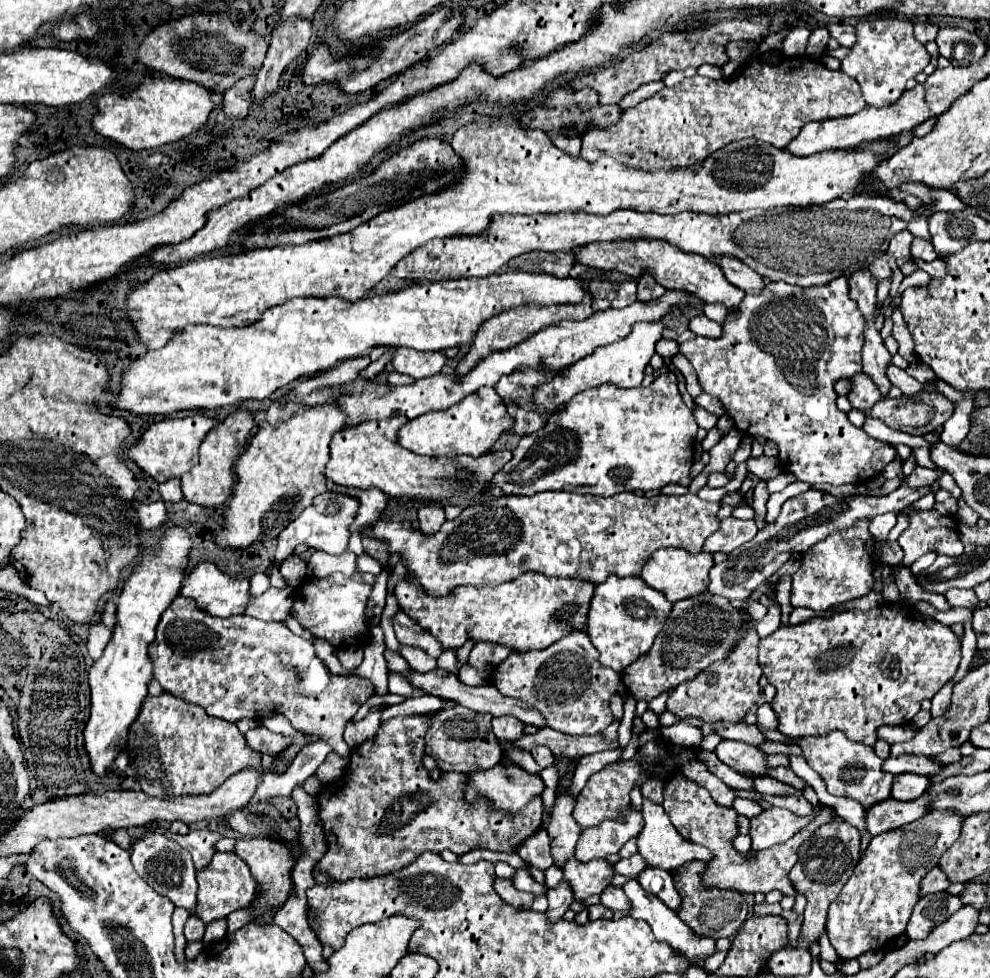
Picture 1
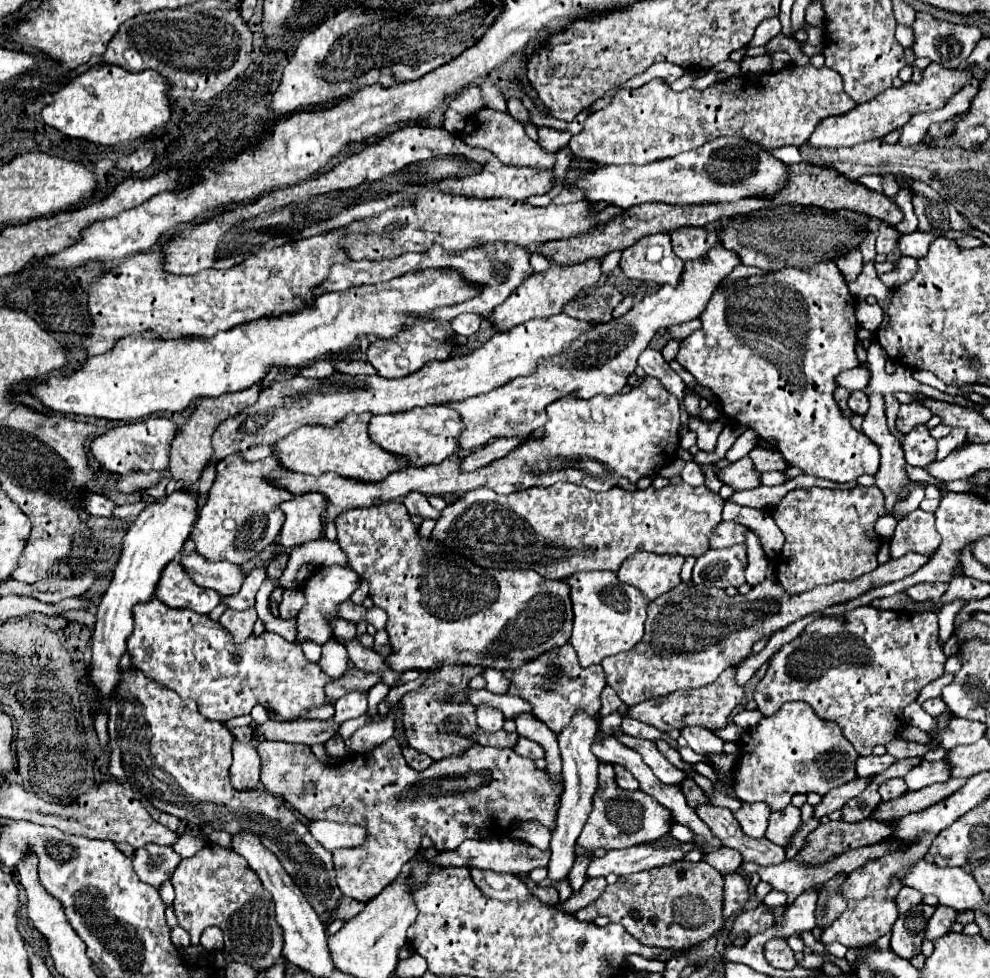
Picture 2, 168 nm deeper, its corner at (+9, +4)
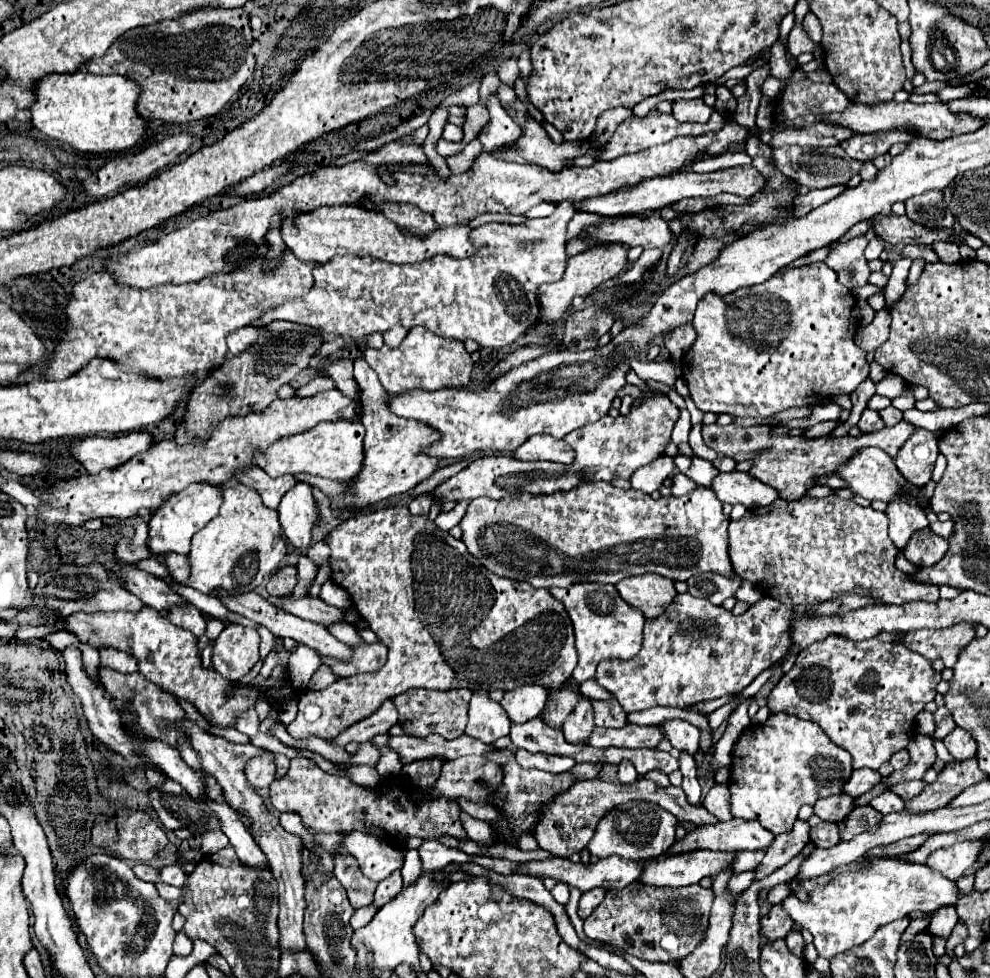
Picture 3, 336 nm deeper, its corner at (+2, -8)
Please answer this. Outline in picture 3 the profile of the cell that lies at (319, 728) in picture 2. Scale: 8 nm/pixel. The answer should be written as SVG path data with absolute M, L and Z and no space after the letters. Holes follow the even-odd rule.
M385 701L371 717L359 721L359 725L351 725L351 729L345 729L343 733L339 733L339 737L335 737L335 741L331 743L337 747L345 747L351 741L365 743L379 733L387 733L389 727L395 723L397 723L397 709L393 701Z

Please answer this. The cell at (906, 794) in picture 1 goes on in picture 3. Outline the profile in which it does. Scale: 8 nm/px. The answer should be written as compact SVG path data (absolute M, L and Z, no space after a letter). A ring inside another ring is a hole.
M885 791L885 793L881 793L879 797L875 797L871 801L871 807L875 807L879 813L887 815L887 813L893 813L893 811L903 811L905 809L905 801L897 793Z

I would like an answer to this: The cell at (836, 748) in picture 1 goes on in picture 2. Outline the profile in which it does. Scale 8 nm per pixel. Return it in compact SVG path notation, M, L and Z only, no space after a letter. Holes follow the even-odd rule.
M784 703L774 715L762 717L754 729L748 729L740 737L740 755L732 771L734 791L736 791L736 797L744 803L762 801L770 807L770 811L780 811L788 807L792 795L796 793L824 795L828 793L828 789L840 787L842 783L856 779L854 759L858 759L858 753L842 737L840 727L836 723L820 719L808 703Z

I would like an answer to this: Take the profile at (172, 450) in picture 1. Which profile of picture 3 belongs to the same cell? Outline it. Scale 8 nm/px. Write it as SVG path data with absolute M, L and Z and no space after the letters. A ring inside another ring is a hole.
M127 433L121 437L87 437L71 445L73 455L83 463L83 467L97 475L103 469L117 469L137 453L153 447L151 433Z

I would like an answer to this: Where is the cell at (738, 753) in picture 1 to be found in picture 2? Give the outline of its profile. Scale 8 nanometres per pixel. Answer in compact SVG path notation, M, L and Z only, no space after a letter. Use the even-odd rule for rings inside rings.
M684 727L680 731L680 735L688 741L688 745L700 753L700 755L708 755L708 753L722 753L722 745L724 741L718 739L710 729L704 729L704 727Z

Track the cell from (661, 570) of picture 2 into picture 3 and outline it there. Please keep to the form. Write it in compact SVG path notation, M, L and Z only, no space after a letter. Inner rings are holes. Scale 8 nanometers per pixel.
M645 573L643 577L627 577L615 587L619 595L637 607L647 619L665 613L667 605L671 605L677 595L675 581L667 577L655 577L653 573Z

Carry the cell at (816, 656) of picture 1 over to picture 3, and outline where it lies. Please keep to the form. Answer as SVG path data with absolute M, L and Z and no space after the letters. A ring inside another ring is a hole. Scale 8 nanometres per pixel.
M881 633L879 637L871 637L871 641L847 641L847 637L827 637L827 641L817 641L815 645L809 645L807 649L803 649L797 659L795 659L795 665L789 673L785 673L781 677L781 681L775 685L775 689L769 693L767 697L767 707L771 711L771 715L775 713L789 713L789 715L795 715L795 717L801 717L801 719L809 719L809 721L815 721L821 729L825 729L825 733L831 737L831 741L843 749L847 749L853 757L853 767L855 769L861 769L861 767L869 767L869 769L879 769L883 763L887 763L891 759L893 753L901 751L907 747L909 739L913 737L913 731L915 731L915 717L917 713L923 711L923 707L935 699L937 695L937 683L941 681L941 673L937 673L931 665L931 661L927 661L923 655L919 653L913 653L911 649L907 649L907 645L903 645L903 637L905 633Z

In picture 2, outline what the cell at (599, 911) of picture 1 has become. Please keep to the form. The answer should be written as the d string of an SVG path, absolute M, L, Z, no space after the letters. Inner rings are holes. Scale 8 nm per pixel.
M680 861L680 865L668 865L668 869L640 871L608 885L596 903L580 909L576 917L580 921L608 917L612 923L624 925L634 939L640 937L642 945L680 951L710 939L724 925L722 875L706 861Z

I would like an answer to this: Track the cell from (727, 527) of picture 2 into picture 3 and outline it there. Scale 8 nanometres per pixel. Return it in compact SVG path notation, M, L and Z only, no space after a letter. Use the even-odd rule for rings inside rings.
M829 495L825 499L817 499L817 497L801 497L799 501L783 501L783 499L777 499L773 501L771 505L767 507L755 507L755 509L749 509L745 513L743 519L739 521L731 521L729 523L729 557L731 557L731 565L733 569L747 581L751 581L753 585L757 585L761 591L765 591L767 595L787 603L787 605L813 605L813 603L821 603L821 601L829 601L829 599L835 599L837 595L841 593L863 593L863 595L873 595L877 599L881 599L883 603L889 603L889 605L903 605L907 601L937 601L939 599L939 589L935 585L913 585L907 581L907 575L901 573L899 569L895 569L893 561L897 557L897 549L893 545L893 541L889 539L889 533L887 533L887 515L883 511L875 511L873 507L861 507L857 505L855 501L845 501L837 495Z

